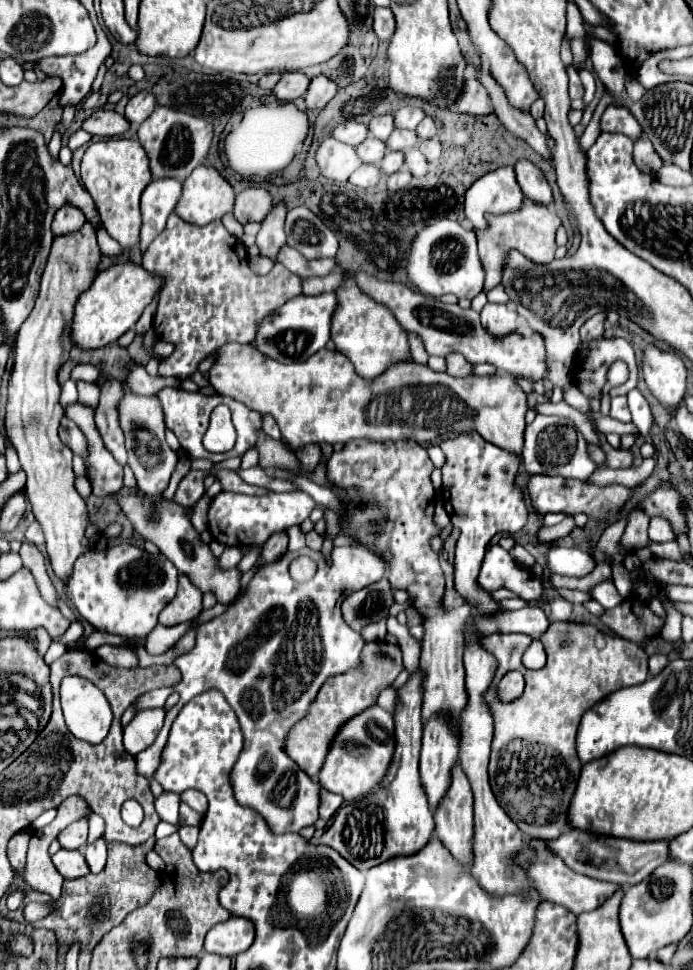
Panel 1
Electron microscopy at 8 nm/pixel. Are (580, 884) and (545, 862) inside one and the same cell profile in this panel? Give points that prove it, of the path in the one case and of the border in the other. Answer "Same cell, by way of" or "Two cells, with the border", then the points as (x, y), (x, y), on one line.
Same cell, by way of (558, 879)

